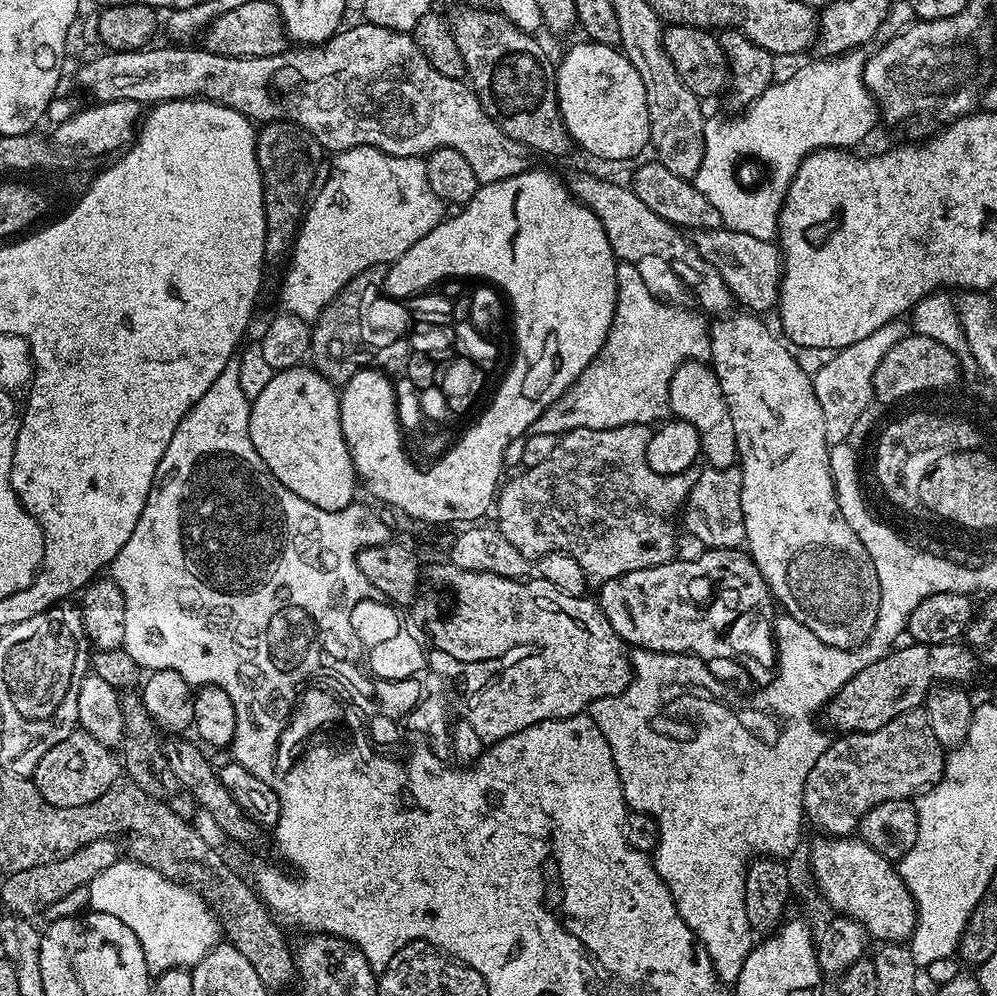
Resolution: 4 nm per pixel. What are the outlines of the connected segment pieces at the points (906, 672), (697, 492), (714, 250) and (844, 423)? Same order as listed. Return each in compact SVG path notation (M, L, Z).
M908 642L905 645L905 648L897 647L888 655L878 658L878 662L866 666L866 670L858 670L858 674L842 686L840 693L824 705L822 716L828 719L829 729L837 728L835 731L840 734L878 730L886 726L886 722L898 718L898 714L917 711L935 684L967 685L967 680L978 669L976 653L960 642Z
M705 467L698 482L688 495L688 503L682 509L682 528L689 532L698 543L709 548L740 548L745 543L744 515L740 509L740 483L742 474L739 467Z
M723 226L702 228L693 231L692 244L722 274L722 282L732 291L732 299L737 305L745 304L752 314L765 314L777 307L780 299L780 277L784 275L784 261L780 249L772 240L753 238L751 234L735 232Z
M900 318L894 319L886 326L874 330L874 334L866 334L866 338L862 338L862 342L854 342L850 346L833 351L829 355L832 357L817 372L814 372L812 385L814 394L818 398L818 406L822 406L822 422L826 422L826 439L828 439L829 445L842 444L849 439L848 435L855 430L860 415L867 410L868 403L873 403L872 379L874 370L878 370L878 362L882 362L882 358L886 358L886 350L890 350L890 346L898 343L904 335L906 335L905 321Z

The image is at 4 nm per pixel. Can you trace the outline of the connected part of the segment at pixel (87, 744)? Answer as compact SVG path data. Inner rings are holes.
M74 730L58 746L50 746L46 754L42 754L42 762L38 762L34 773L36 789L50 802L50 806L62 806L73 808L74 806L86 806L106 790L122 776L122 760L111 747L103 745L102 742L90 734Z

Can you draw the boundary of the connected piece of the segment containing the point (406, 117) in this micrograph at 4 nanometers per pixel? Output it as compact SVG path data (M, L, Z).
M359 22L353 28L345 27L343 30L325 40L322 46L292 46L283 52L273 56L263 56L262 58L246 58L245 56L223 56L208 52L202 46L196 48L180 48L184 46L172 46L176 48L156 48L149 46L139 48L137 52L110 52L105 51L104 56L96 56L93 60L88 60L76 72L76 80L92 95L93 101L105 104L106 102L138 102L142 106L155 106L161 104L163 100L185 100L187 98L203 98L212 100L215 104L224 104L228 108L238 110L243 116L247 116L253 122L291 122L304 128L320 144L321 149L335 154L345 152L358 146L370 146L382 150L391 156L418 156L427 157L429 152L439 148L453 148L470 162L474 170L476 179L481 184L493 184L499 180L505 180L511 176L516 176L520 172L529 171L528 156L530 149L515 141L514 138L508 137L491 118L486 114L484 107L480 105L480 99L472 91L471 87L464 80L455 80L446 78L446 74L438 74L430 62L426 62L426 54L418 50L418 46L413 42L411 35L406 32L395 32L386 30L382 26L374 26L367 22Z

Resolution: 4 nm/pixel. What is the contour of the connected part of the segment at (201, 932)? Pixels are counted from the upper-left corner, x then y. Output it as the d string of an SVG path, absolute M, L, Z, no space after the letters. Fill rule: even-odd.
M121 858L102 870L87 884L87 907L93 912L114 914L134 930L142 946L149 973L168 972L171 968L191 969L222 940L216 913L207 900L187 884L166 878L158 870L131 858Z

